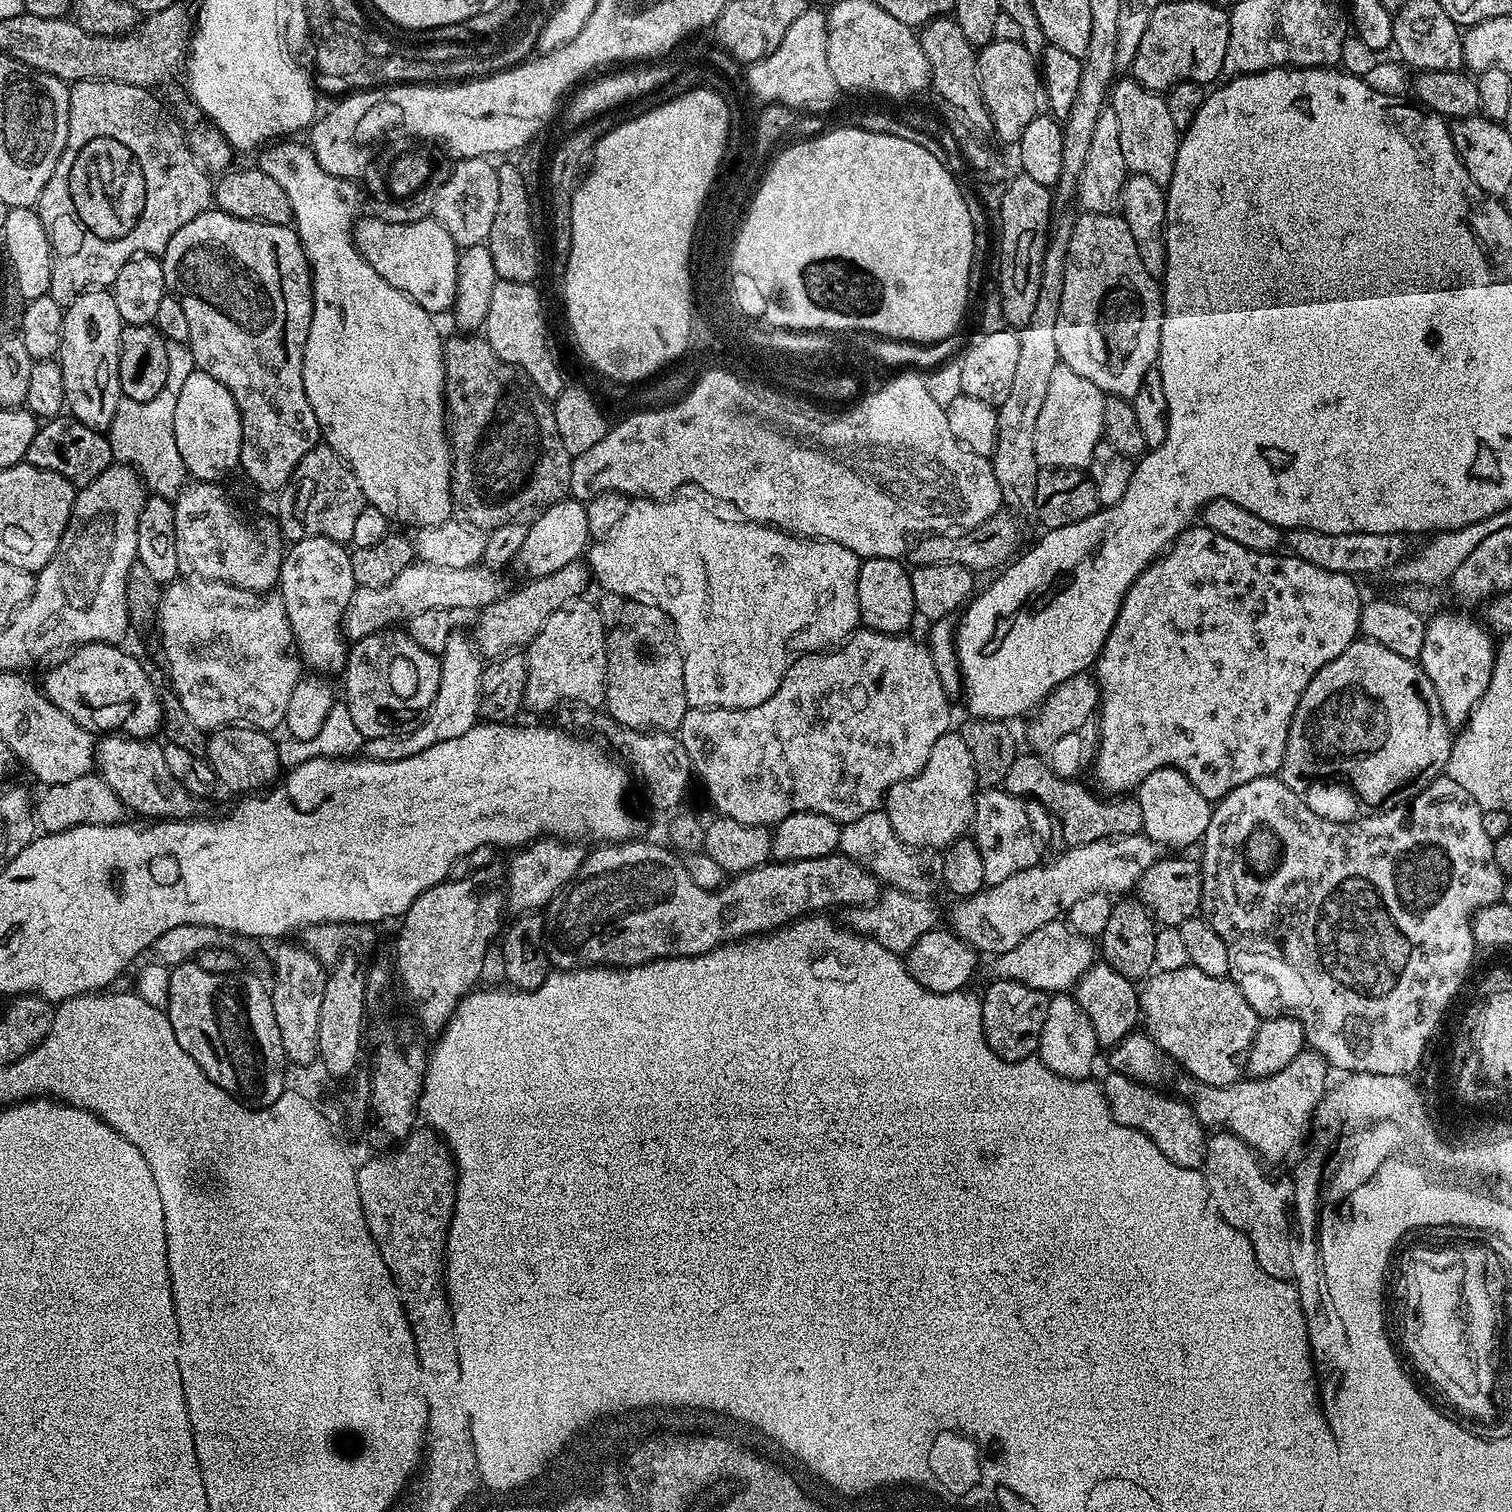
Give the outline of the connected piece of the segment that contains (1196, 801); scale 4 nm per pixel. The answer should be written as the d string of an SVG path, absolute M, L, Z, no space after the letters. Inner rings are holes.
M1177 768L1154 770L1140 784L1138 799L1142 806L1142 832L1154 843L1165 849L1184 850L1191 844L1199 845L1206 834L1206 826L1210 826L1213 805L1198 790L1194 790L1194 782L1186 778Z

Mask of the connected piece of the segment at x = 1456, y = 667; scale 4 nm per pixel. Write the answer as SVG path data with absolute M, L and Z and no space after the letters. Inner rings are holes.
M1437 611L1427 625L1418 663L1430 682L1434 682L1434 690L1438 690L1438 700L1442 702L1449 728L1460 730L1467 725L1468 715L1482 694L1486 694L1486 686L1490 686L1497 645L1494 640L1492 644L1493 633L1483 623L1475 624L1470 617L1459 616L1456 612Z

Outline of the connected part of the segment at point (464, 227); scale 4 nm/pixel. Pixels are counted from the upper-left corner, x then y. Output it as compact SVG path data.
M484 158L457 159L446 182L436 188L434 219L461 249L485 243L490 234L490 225L494 223L494 213L498 207L498 174L488 162Z

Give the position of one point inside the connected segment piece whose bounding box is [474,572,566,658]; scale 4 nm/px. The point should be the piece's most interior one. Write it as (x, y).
(509, 624)

